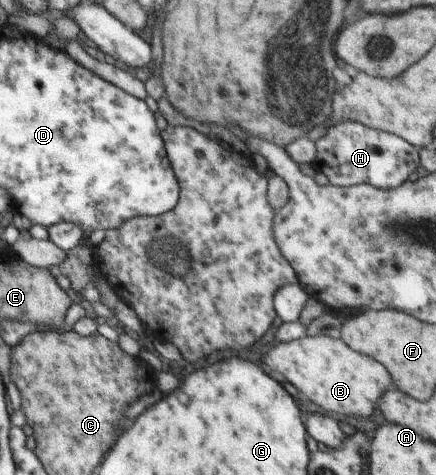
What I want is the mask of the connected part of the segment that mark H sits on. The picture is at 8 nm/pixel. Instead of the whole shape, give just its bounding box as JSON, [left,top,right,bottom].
[312,121,420,190]

